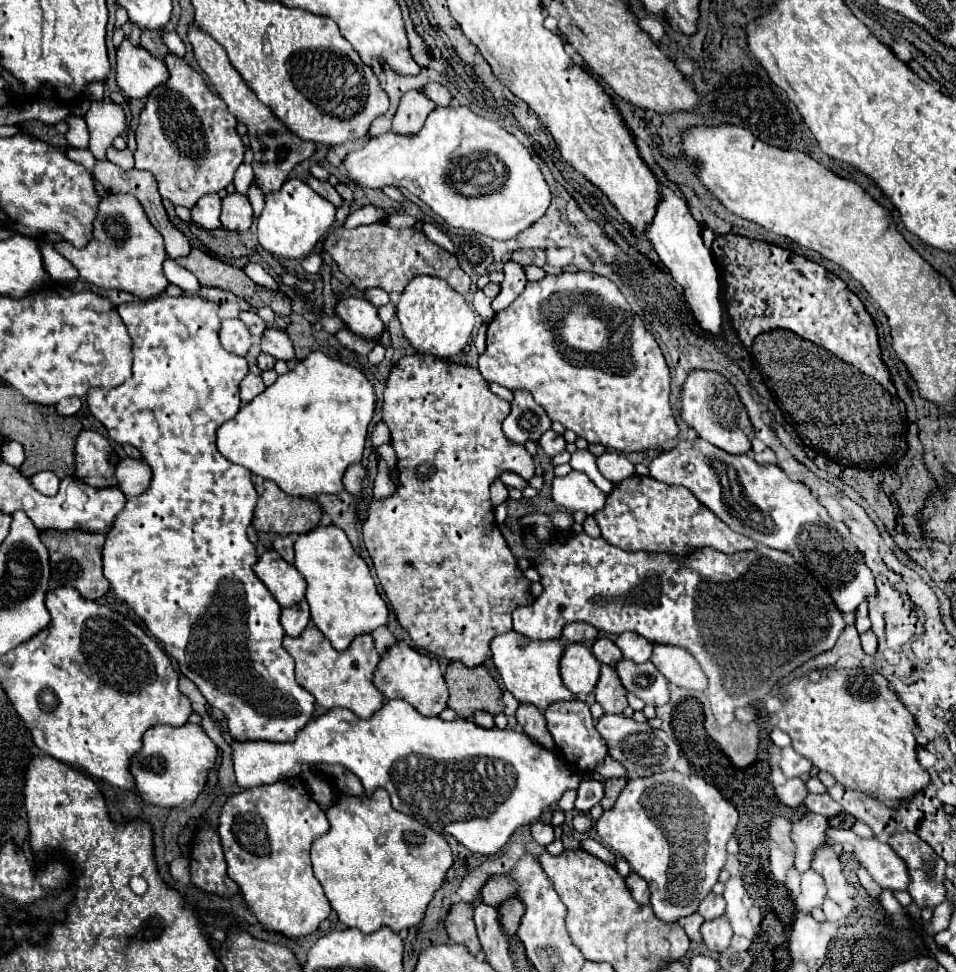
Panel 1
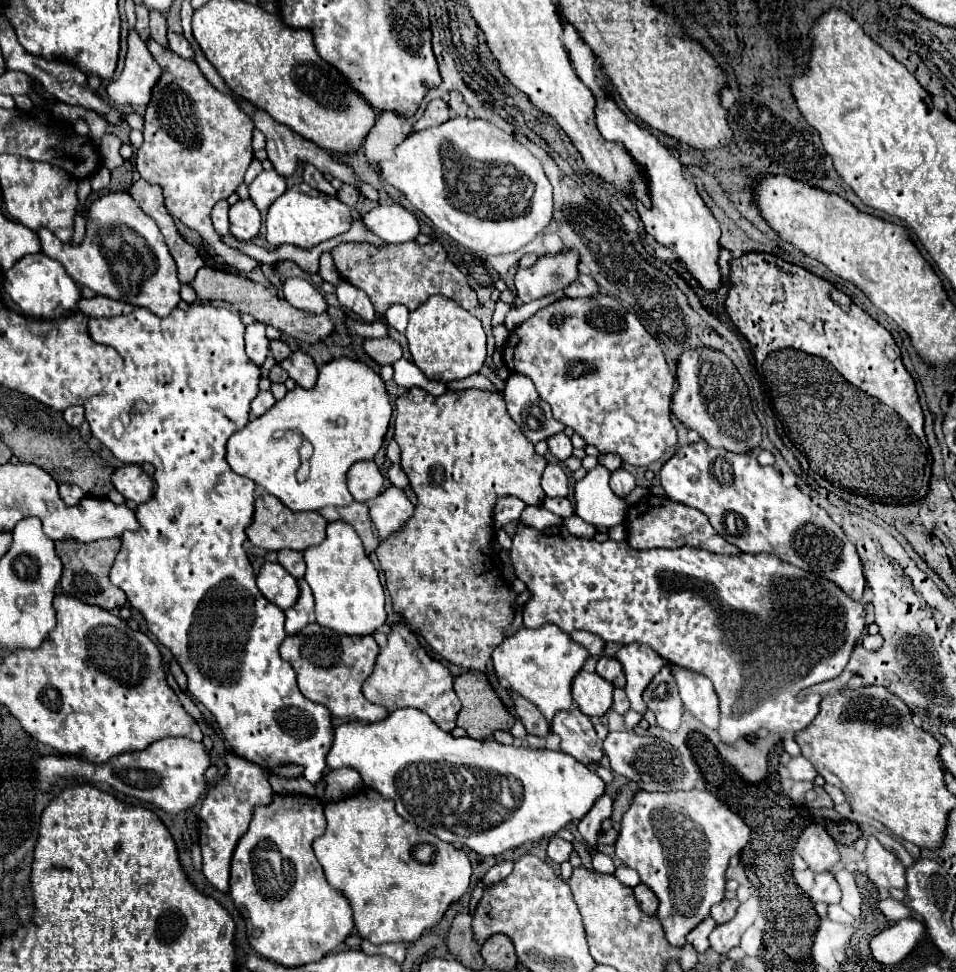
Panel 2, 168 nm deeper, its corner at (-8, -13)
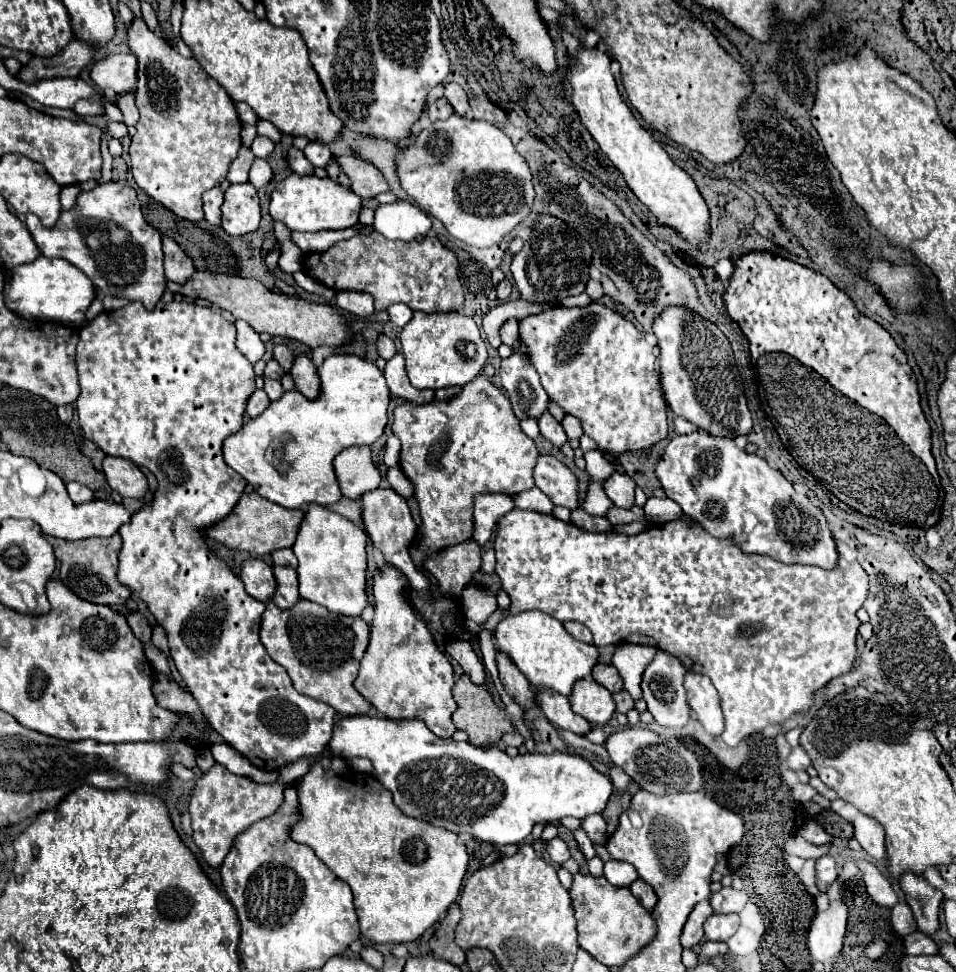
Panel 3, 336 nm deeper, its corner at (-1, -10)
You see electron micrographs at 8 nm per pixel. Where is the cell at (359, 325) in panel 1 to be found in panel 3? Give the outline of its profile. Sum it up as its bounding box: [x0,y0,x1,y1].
[335,292,373,316]

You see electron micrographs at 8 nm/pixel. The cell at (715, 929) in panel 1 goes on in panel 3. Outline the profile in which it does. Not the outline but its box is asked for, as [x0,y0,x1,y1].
[705,914,739,942]

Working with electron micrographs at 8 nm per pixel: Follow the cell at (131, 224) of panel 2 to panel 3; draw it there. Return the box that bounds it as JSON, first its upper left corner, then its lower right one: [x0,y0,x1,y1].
[25,182,165,310]

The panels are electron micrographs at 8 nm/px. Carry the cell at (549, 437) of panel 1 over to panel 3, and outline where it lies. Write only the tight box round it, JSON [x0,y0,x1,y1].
[539,412,567,446]

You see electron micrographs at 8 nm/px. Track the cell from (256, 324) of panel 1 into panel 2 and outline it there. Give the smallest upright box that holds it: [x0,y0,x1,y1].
[270,339,290,361]

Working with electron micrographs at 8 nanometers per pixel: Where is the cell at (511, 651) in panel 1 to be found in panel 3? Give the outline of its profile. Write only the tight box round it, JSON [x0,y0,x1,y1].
[493,610,599,696]

